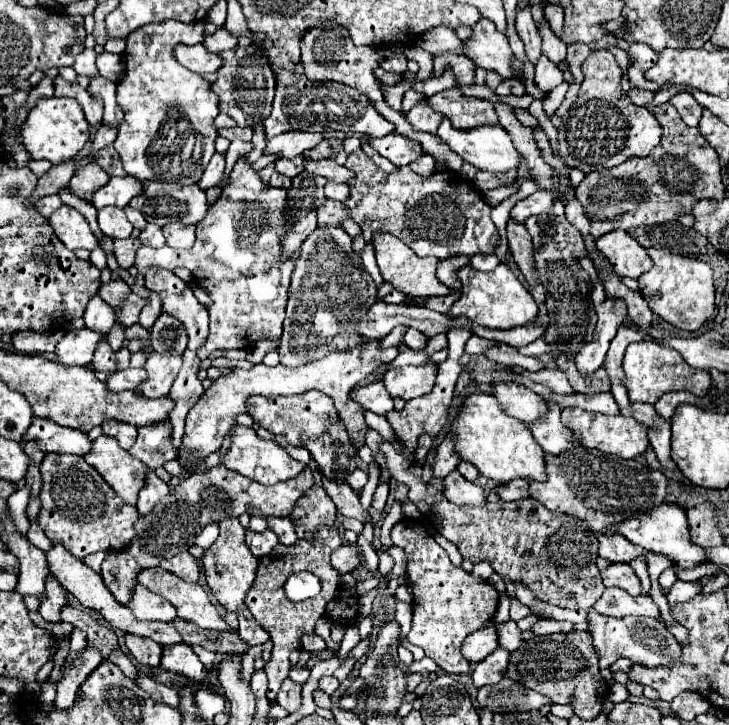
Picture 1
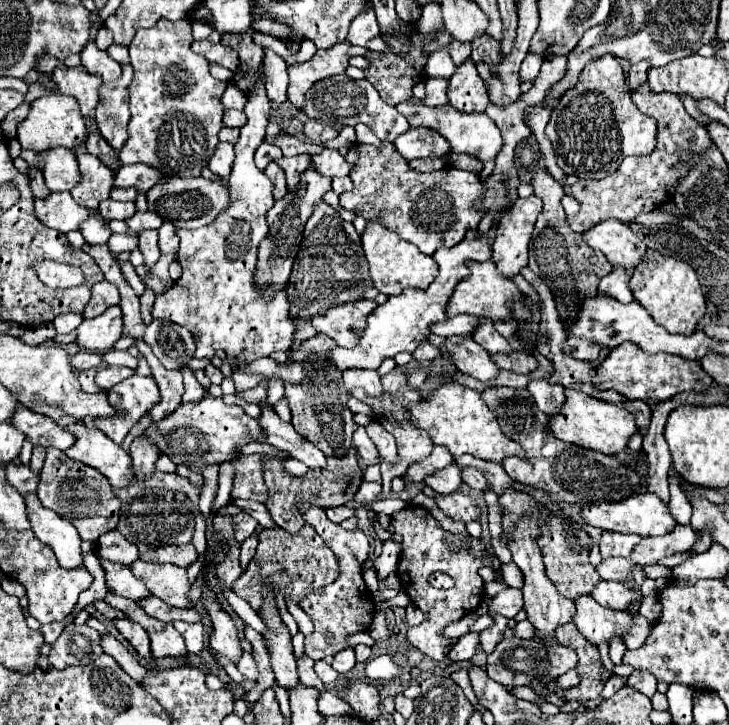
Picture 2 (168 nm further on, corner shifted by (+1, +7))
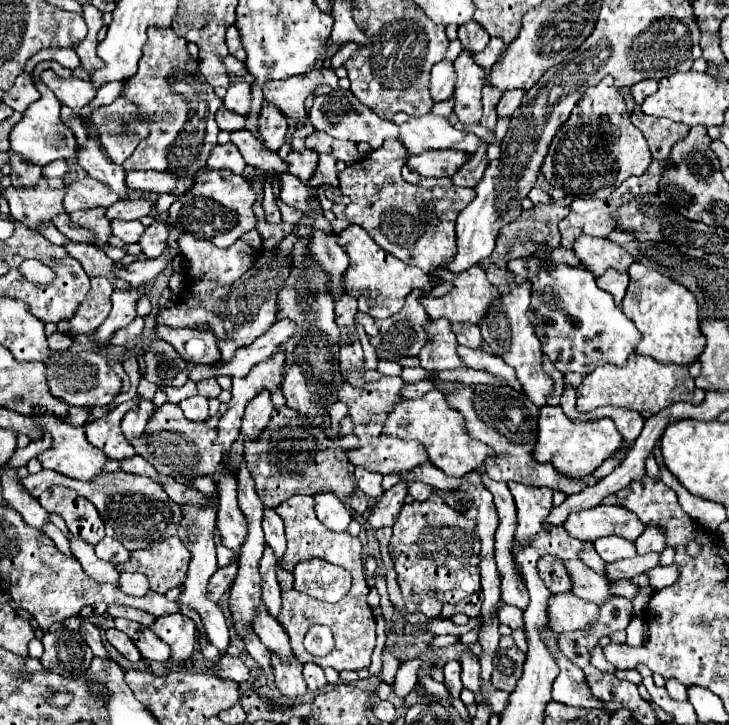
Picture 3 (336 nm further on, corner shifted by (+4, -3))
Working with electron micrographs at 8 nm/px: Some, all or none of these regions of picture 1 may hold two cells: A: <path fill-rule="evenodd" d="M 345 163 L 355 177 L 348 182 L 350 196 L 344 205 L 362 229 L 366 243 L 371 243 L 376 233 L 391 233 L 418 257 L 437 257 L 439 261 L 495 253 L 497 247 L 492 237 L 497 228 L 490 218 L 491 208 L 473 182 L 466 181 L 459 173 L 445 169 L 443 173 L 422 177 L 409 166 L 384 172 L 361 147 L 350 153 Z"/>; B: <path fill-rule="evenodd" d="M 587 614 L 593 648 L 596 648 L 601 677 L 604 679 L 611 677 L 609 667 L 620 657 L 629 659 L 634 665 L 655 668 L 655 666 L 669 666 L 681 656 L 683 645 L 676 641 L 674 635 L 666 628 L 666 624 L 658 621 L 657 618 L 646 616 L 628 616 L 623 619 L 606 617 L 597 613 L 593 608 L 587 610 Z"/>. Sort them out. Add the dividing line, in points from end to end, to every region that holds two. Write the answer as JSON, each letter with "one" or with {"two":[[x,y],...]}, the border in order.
{"A":"one","B":"one"}

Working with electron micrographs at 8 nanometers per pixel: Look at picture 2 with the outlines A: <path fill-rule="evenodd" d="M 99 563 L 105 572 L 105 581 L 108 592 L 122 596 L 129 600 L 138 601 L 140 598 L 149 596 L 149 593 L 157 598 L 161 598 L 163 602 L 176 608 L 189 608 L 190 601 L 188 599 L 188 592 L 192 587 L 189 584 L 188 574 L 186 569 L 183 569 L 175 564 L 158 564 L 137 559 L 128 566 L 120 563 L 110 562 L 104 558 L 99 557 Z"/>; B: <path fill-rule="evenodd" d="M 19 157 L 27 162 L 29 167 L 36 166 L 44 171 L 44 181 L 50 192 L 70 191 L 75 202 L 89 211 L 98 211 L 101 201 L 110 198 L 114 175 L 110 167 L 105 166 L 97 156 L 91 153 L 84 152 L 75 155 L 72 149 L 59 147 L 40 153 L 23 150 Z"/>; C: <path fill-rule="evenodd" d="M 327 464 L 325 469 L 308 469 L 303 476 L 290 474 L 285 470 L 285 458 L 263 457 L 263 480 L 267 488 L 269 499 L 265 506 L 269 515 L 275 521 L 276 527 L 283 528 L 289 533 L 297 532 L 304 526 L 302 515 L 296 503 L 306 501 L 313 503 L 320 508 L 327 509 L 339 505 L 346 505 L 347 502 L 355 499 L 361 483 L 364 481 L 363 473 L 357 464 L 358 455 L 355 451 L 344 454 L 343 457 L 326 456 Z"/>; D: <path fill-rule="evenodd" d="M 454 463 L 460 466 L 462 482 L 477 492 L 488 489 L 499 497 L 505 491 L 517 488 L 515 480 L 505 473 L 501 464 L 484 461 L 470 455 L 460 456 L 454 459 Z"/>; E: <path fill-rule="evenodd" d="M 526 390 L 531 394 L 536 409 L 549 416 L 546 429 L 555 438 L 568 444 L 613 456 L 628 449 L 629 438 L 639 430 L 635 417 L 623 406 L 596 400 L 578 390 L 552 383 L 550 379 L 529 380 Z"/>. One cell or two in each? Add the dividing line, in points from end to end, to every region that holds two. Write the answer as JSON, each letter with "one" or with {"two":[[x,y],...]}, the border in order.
{"A":{"two":[[129,567],[130,571],[150,592]]},"B":{"two":[[76,155],[79,180],[70,191]]},"C":"one","D":{"two":[[460,467],[472,466],[477,469],[484,476],[488,488]]},"E":{"two":[[564,388],[562,406],[549,417]]}}

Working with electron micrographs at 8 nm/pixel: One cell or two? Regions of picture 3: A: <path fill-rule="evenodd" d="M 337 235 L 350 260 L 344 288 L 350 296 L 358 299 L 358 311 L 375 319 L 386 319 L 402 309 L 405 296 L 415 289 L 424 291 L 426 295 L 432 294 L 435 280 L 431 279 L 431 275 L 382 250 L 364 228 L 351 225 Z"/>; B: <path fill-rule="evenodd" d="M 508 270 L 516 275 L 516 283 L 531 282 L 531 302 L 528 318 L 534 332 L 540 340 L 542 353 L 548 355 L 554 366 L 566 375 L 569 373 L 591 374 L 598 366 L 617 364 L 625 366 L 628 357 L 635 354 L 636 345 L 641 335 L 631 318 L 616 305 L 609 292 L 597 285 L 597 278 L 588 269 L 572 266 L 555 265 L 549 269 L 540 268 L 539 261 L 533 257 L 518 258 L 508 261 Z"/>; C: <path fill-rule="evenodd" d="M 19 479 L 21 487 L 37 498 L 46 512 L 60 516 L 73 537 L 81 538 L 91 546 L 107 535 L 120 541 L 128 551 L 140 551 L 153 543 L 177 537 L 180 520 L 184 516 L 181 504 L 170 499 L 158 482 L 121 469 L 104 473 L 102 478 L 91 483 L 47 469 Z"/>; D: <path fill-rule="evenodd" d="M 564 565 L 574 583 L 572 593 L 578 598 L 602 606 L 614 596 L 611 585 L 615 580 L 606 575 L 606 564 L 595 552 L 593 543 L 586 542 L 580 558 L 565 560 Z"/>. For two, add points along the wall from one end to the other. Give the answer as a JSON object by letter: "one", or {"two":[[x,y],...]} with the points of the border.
{"A":"one","B":"one","C":{"two":[[37,498],[52,485],[72,487],[95,507],[103,521],[106,534]]},"D":{"two":[[579,559],[599,573],[610,585]]}}

